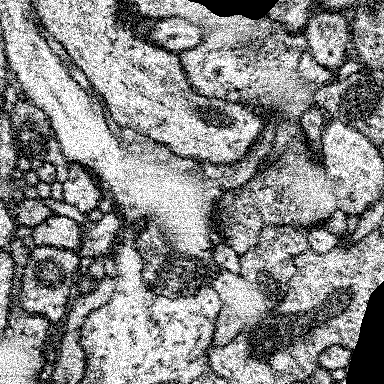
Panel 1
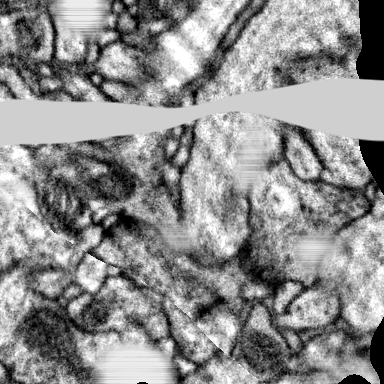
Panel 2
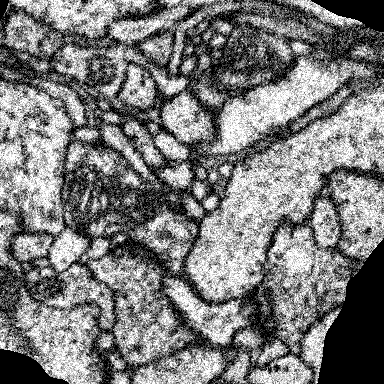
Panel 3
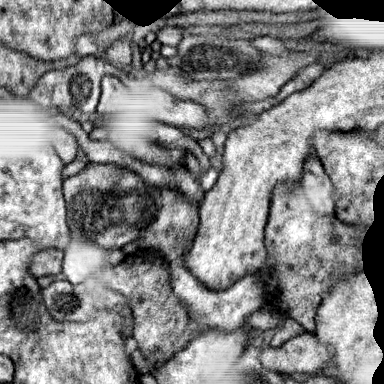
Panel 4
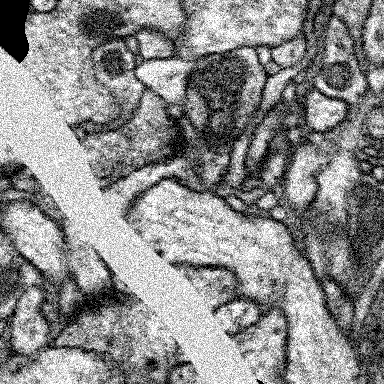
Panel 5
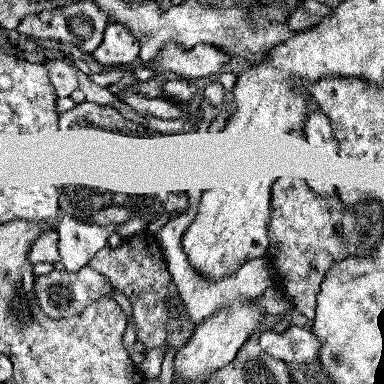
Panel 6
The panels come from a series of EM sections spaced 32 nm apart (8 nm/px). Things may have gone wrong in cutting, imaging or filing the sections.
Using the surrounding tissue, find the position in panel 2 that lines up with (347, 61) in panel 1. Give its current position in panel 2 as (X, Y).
(295, 333)

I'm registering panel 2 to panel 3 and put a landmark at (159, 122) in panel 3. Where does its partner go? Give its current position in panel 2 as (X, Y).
(102, 73)

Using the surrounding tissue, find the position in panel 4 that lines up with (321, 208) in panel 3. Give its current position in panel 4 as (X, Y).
(313, 174)

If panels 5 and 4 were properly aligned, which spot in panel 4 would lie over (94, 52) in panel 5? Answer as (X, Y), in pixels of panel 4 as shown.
(53, 318)

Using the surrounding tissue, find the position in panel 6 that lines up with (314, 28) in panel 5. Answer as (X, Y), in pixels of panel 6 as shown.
(33, 50)

